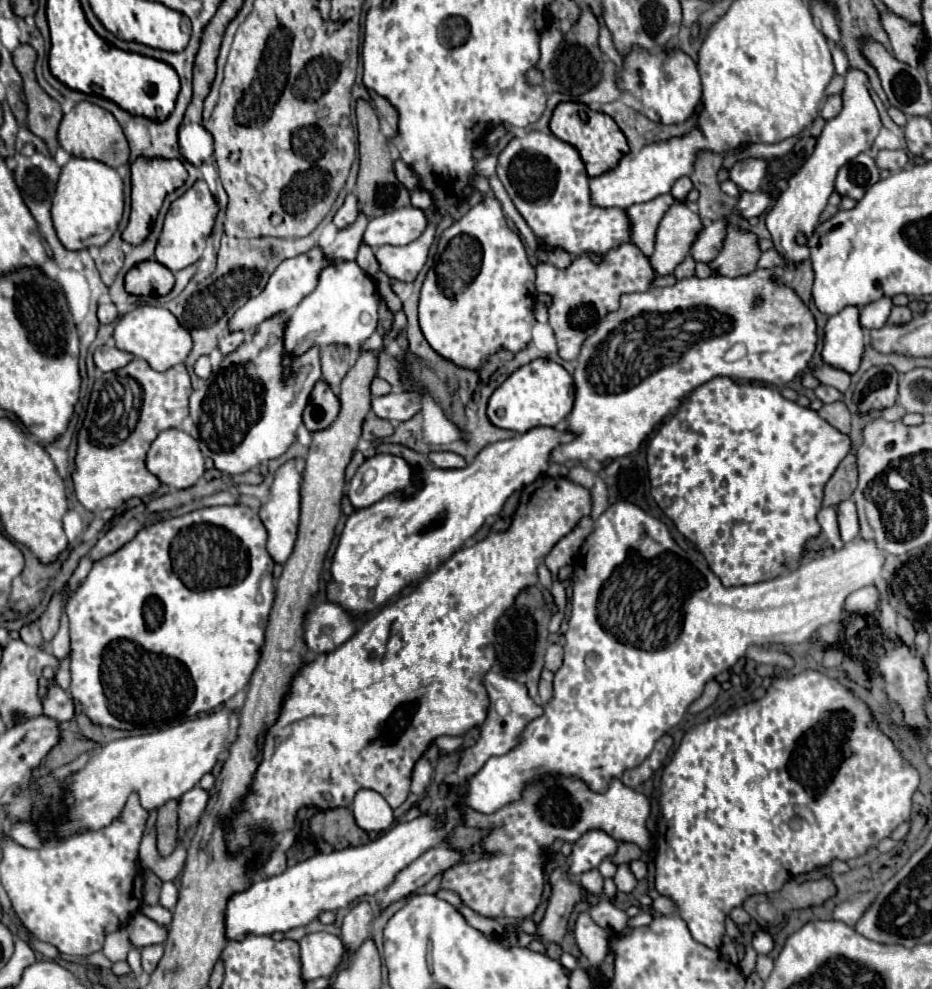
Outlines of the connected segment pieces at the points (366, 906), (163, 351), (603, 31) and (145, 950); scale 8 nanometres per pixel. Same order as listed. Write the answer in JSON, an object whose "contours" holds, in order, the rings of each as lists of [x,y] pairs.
{"contours":[[[[360,901],[350,909],[350,913],[344,917],[344,925],[342,925],[342,941],[348,951],[358,947],[358,943],[362,943],[362,939],[366,939],[366,935],[370,935],[368,925],[372,919],[374,919],[374,911],[368,901]]],[[[140,305],[134,311],[126,313],[114,331],[116,347],[128,353],[134,353],[138,359],[144,359],[156,371],[166,371],[178,363],[184,363],[188,353],[192,351],[192,337],[180,325],[180,321],[164,307]]],[[[600,27],[598,45],[600,45],[600,49],[602,49],[616,65],[622,65],[622,55],[616,51],[616,47],[614,47],[614,43],[612,43],[612,35],[610,35],[610,31],[608,31],[606,27]]],[[[150,945],[150,947],[142,947],[142,949],[140,949],[142,967],[144,967],[146,973],[152,973],[152,971],[154,971],[154,967],[158,965],[162,953],[164,953],[164,947],[162,947],[162,945]]]]}

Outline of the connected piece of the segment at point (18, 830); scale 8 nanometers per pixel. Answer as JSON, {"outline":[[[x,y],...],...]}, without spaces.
{"outline":[[[16,823],[16,825],[10,827],[8,835],[16,843],[20,843],[22,847],[32,847],[34,849],[34,847],[40,847],[40,843],[42,843],[42,839],[40,839],[38,829],[34,827],[34,823]]]}

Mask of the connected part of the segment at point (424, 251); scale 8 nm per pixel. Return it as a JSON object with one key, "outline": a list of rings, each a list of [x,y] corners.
{"outline":[[[430,221],[426,231],[416,241],[404,247],[392,247],[392,245],[378,247],[376,257],[380,269],[388,277],[400,279],[404,283],[412,283],[428,259],[428,251],[434,243],[434,233],[436,233],[436,225]]]}

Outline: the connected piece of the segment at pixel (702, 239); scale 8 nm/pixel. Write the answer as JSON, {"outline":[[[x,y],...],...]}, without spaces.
{"outline":[[[718,219],[710,227],[704,227],[692,245],[692,257],[696,261],[710,263],[722,249],[722,239],[726,237],[728,219]]]}

